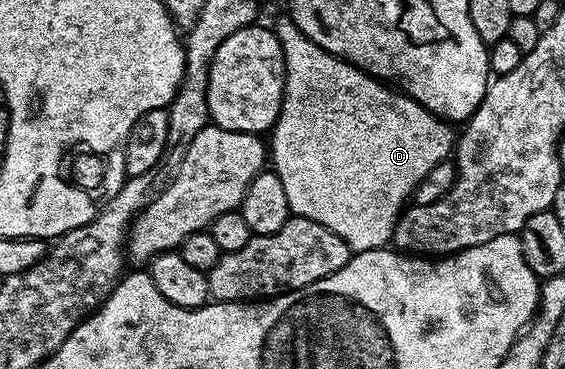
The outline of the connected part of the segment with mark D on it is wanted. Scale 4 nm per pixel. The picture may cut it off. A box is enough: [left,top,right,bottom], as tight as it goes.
[271,16,455,251]

